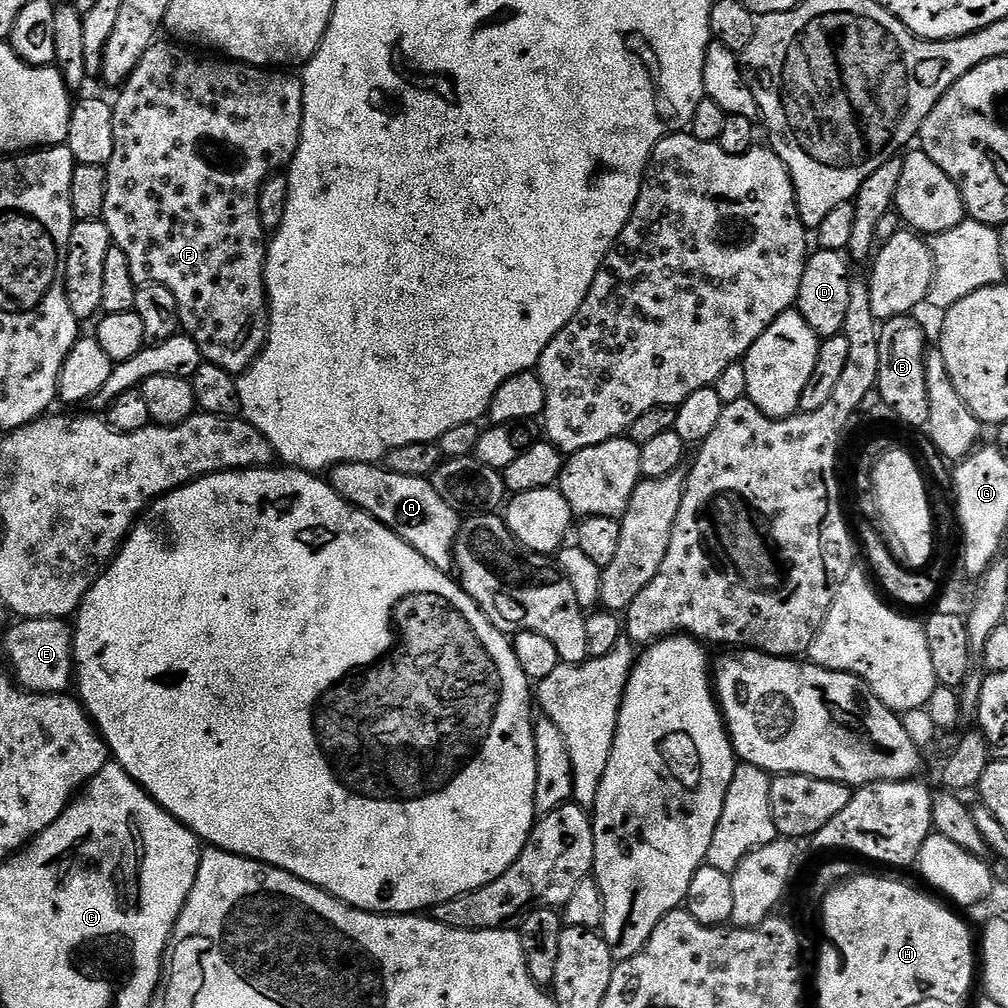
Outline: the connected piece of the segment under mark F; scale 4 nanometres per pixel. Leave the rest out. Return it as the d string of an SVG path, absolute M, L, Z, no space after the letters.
M157 42L150 46L150 50L146 50L146 54L142 54L142 62L138 62L138 66L134 70L134 74L130 74L130 78L119 89L120 97L114 100L112 104L112 113L114 114L114 154L107 164L108 185L106 186L106 206L104 207L104 215L102 217L106 230L110 230L110 238L114 247L122 250L122 254L126 254L126 259L130 261L130 274L134 274L134 282L139 286L142 284L157 284L158 286L166 286L166 290L170 290L170 294L174 294L174 299L178 301L178 314L180 315L181 329L189 336L194 338L194 342L198 342L198 350L202 354L205 362L214 366L222 366L222 370L239 374L245 372L253 362L256 356L264 349L264 343L268 337L268 291L264 289L264 260L268 256L266 247L266 233L262 222L258 218L258 198L262 186L266 182L266 178L270 175L279 173L281 170L287 169L292 163L294 154L300 145L300 131L302 130L302 118L304 117L304 86L299 79L296 80L292 76L287 76L284 70L269 70L267 68L256 68L253 64L241 64L235 60L227 58L212 58L216 60L207 60L204 56L195 56L183 43L171 42L172 44L163 44Z

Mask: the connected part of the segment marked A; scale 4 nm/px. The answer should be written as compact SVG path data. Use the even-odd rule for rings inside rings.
M350 462L349 464L338 464L330 472L330 483L334 491L346 501L360 508L367 516L373 516L380 524L390 529L398 538L402 538L426 562L433 564L439 572L451 573L454 568L454 549L456 539L460 533L462 523L461 513L455 512L442 498L438 498L438 490L434 490L431 479L414 478L406 474L394 474L380 464L363 464L362 462Z

